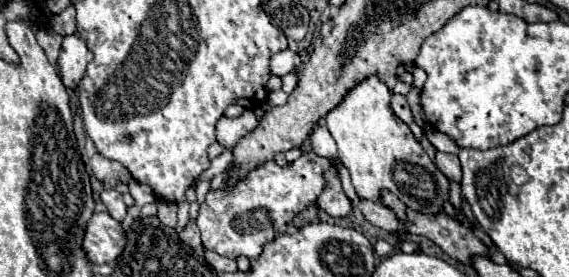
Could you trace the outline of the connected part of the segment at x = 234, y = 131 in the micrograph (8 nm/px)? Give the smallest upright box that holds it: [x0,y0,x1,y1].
[216,109,258,151]

